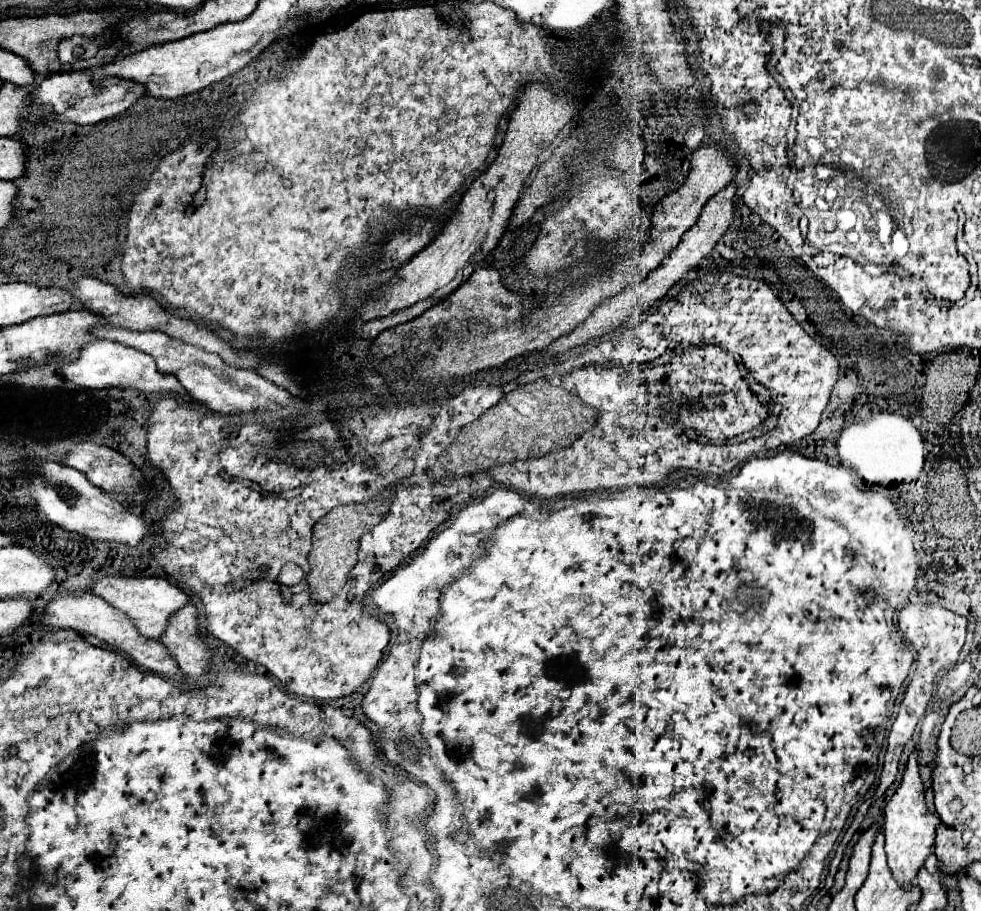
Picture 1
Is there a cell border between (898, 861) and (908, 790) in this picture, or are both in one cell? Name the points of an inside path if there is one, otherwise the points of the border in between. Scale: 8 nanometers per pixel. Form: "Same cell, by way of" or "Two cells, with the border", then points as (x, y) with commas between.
Same cell, by way of (911, 826)

